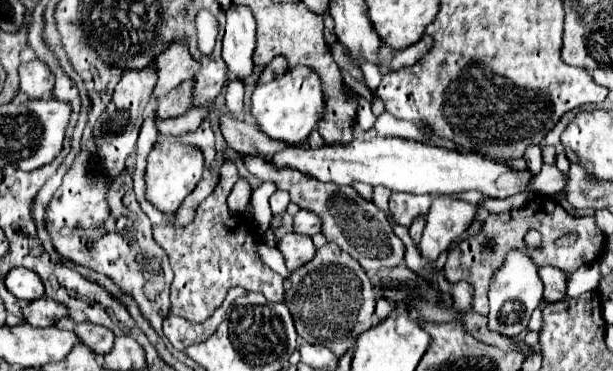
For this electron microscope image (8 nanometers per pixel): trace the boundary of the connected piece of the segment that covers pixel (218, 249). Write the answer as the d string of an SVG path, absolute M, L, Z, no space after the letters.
M225 160L221 166L221 178L213 190L211 196L207 196L195 210L193 222L187 226L177 226L173 222L175 214L167 214L165 222L159 226L153 226L153 238L155 242L167 252L171 270L175 274L175 280L171 284L171 314L179 314L187 320L193 322L205 322L225 300L225 294L233 286L243 286L249 292L261 292L267 300L271 302L285 302L285 288L283 288L283 278L275 274L269 266L263 264L263 260L257 254L257 246L261 244L261 234L251 222L251 216L245 214L235 214L227 206L227 196L233 188L233 184L239 180L239 170L233 164L233 160Z

